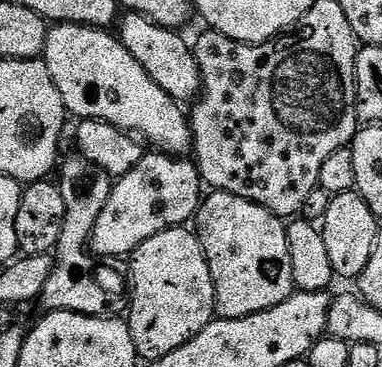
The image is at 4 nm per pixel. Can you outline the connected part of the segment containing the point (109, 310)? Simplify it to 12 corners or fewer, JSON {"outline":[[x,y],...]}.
{"outline":[[60,163],[64,230],[41,310],[117,316],[87,250],[112,176]]}

